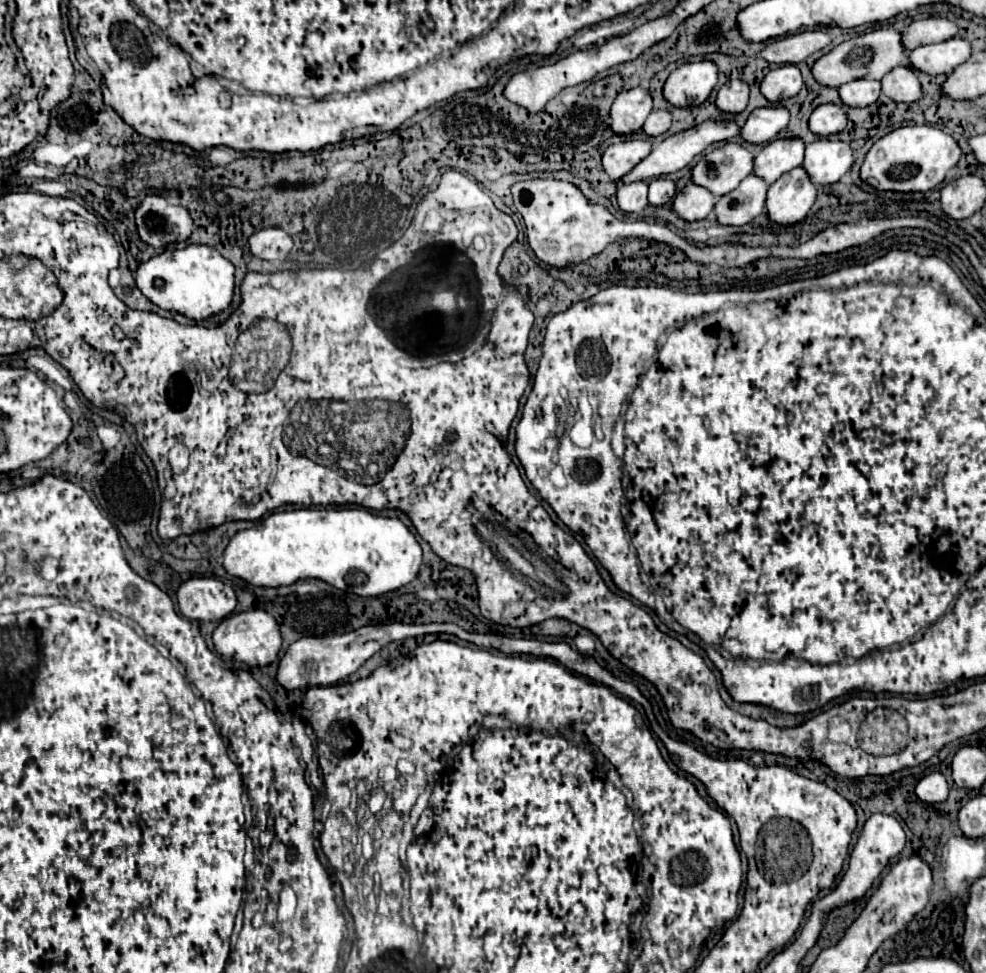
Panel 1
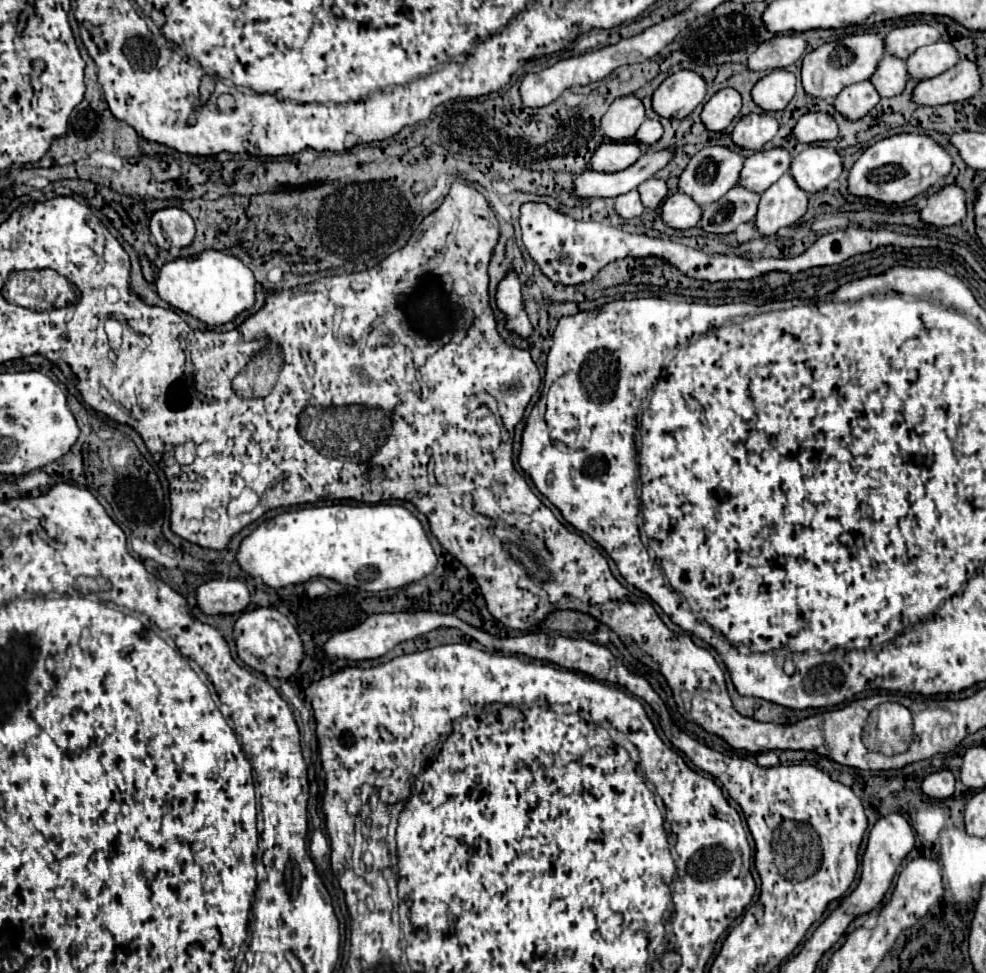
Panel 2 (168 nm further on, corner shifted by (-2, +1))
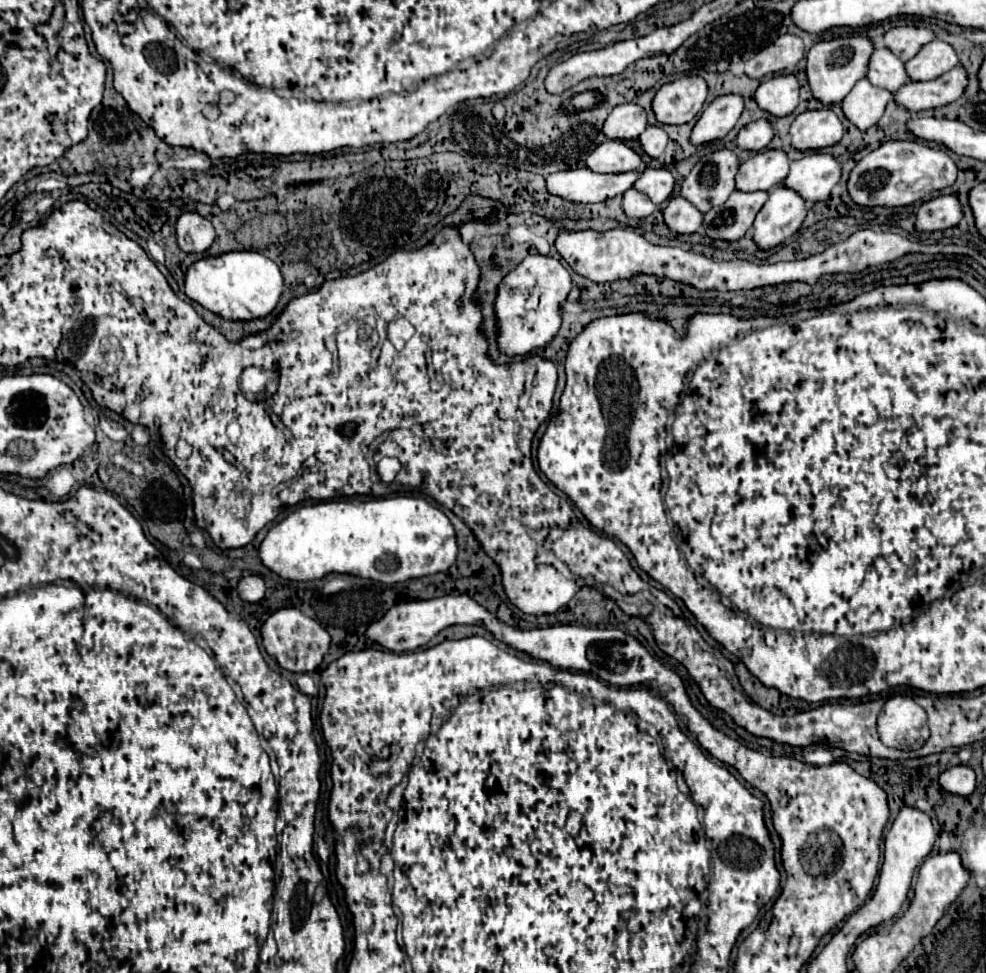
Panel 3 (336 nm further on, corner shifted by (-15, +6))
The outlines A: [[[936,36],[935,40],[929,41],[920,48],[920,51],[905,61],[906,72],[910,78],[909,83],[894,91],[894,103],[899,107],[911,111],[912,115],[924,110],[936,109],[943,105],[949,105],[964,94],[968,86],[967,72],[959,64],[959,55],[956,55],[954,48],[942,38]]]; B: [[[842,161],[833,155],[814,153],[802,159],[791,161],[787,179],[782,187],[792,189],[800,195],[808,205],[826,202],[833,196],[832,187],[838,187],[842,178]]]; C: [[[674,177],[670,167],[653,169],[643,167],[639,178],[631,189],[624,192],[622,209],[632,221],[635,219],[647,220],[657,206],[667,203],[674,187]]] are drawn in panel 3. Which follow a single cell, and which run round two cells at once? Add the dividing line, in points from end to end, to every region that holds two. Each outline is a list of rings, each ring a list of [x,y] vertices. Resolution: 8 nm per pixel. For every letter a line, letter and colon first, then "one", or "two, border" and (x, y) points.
A: two, border (959, 64), (931, 80), (910, 80)
B: one
C: two, border (632, 188), (645, 194), (657, 205)

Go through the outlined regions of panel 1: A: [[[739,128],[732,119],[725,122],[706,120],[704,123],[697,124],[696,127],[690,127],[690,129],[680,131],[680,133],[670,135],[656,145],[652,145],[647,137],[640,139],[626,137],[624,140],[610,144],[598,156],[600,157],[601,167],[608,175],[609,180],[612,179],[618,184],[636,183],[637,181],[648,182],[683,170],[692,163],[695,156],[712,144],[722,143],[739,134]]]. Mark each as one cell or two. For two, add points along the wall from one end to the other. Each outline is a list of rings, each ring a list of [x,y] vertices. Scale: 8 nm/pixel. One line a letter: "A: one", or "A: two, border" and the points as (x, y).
A: two, border (653, 145), (649, 152), (617, 182)

